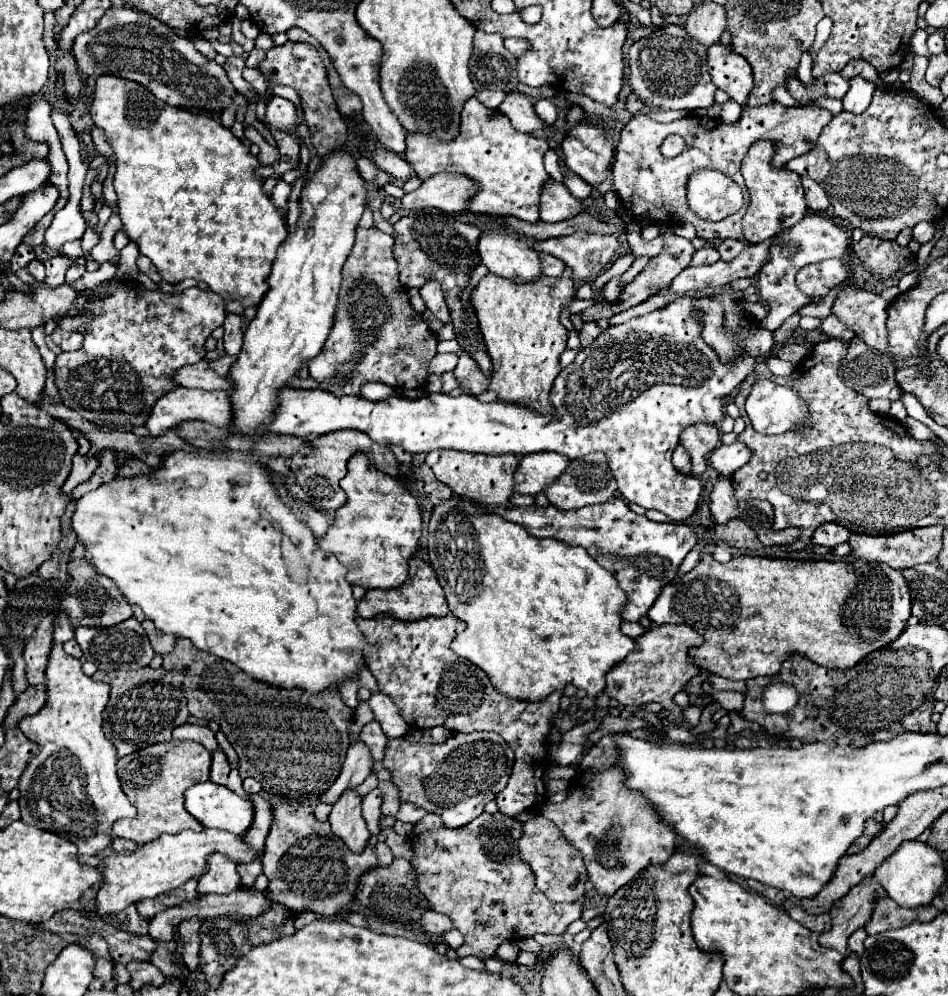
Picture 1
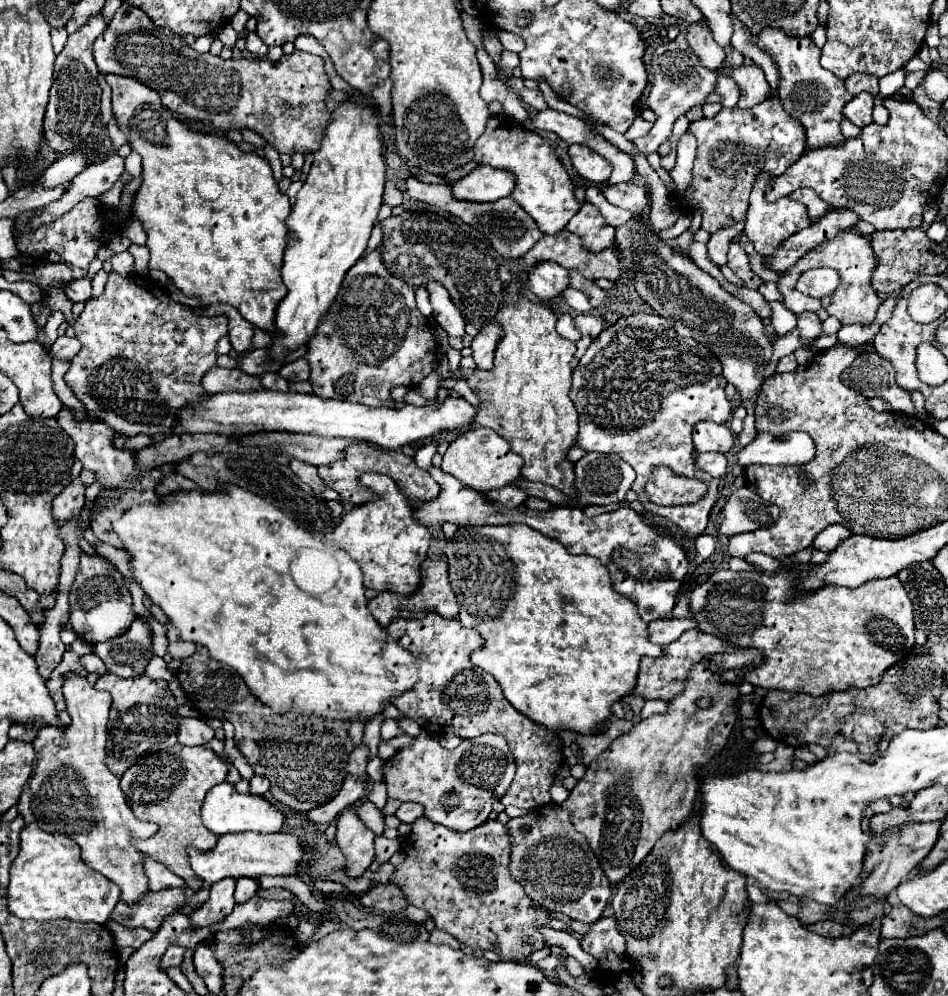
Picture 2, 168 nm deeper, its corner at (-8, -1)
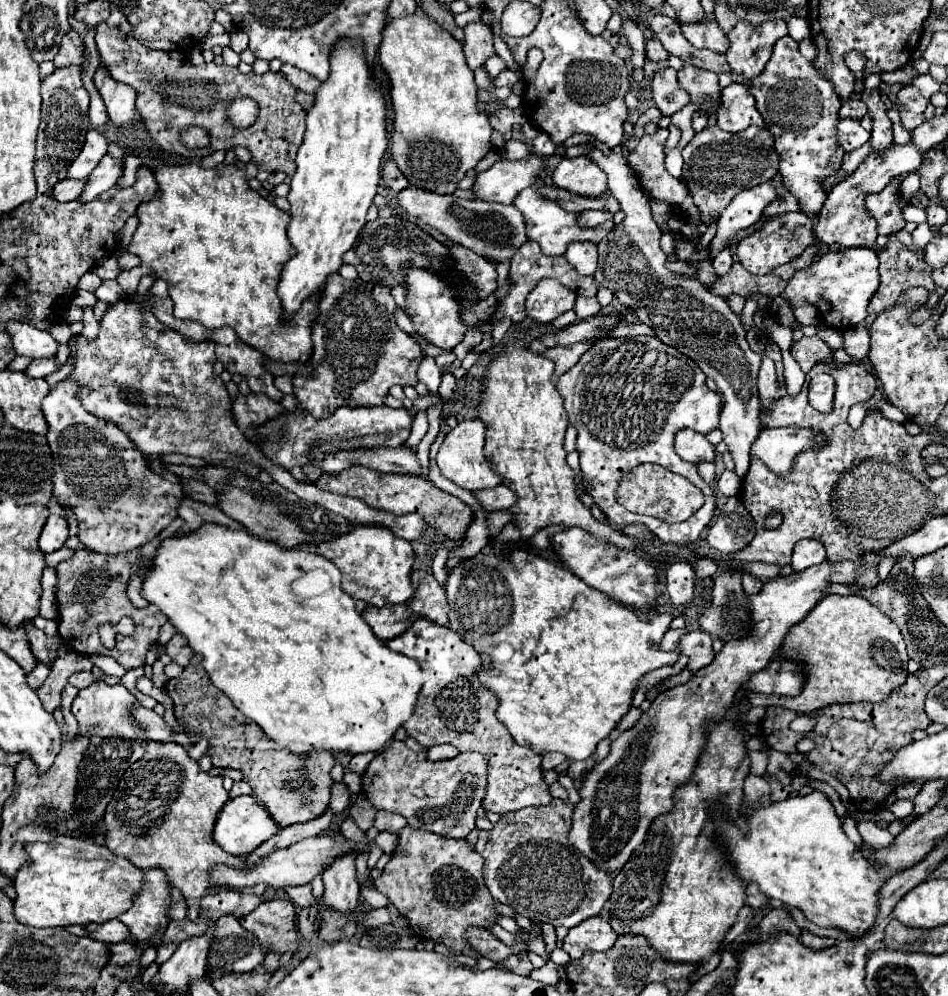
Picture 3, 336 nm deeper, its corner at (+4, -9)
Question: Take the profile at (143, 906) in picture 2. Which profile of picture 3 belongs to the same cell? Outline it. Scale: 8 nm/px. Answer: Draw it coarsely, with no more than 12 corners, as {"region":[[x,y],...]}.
{"region":[[117,919],[103,925],[85,925],[87,937],[103,943],[119,943],[129,937]]}

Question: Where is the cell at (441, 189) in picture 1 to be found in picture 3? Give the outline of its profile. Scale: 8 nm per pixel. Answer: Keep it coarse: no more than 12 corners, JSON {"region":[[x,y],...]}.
{"region":[[537,155],[477,175],[475,199],[511,203],[545,171]]}

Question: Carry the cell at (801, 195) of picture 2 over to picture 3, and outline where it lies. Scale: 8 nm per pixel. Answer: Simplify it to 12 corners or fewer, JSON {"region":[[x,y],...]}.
{"region":[[781,191],[765,215],[799,211],[797,199],[789,191]]}

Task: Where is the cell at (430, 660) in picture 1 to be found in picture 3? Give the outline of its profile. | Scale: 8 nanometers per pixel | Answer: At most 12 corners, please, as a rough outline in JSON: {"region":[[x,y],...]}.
{"region":[[417,619],[385,643],[427,675],[407,733],[487,757],[483,809],[549,805],[541,755],[495,717],[479,653]]}

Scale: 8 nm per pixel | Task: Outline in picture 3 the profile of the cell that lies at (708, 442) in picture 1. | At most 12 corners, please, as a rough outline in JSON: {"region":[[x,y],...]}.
{"region":[[681,429],[675,453],[689,463],[713,461],[715,449],[705,435]]}

